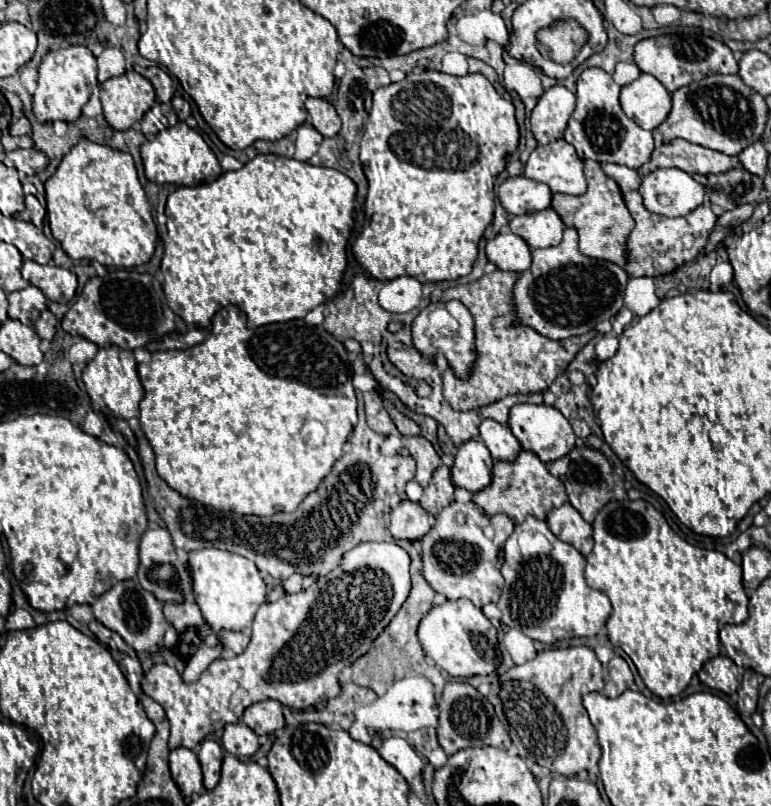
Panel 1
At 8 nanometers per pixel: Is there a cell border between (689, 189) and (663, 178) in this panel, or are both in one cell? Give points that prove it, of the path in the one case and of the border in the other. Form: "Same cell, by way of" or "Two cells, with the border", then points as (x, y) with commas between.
Same cell, by way of (677, 182)

